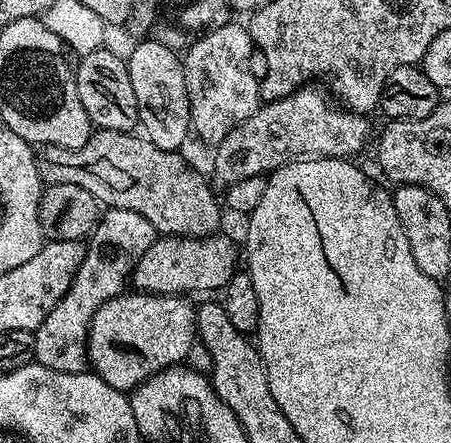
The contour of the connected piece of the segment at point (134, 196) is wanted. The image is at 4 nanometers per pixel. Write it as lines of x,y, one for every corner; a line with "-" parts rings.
94,130
91,131
88,142
79,148
43,147
37,153
38,173
46,184
84,186
84,190
88,190
88,194
92,194
98,199
99,205
106,208
136,210
140,218
148,218
148,222
152,222
155,233
164,236
192,236
195,238
215,235
219,231
218,223
222,220
223,212
219,197
218,200
214,197
213,190
215,189
211,181
207,177
206,181
182,155
181,151
160,150
153,142
134,132

